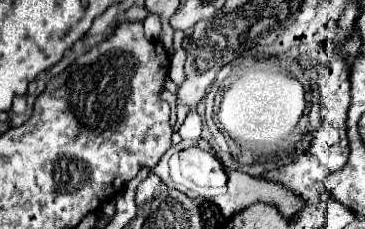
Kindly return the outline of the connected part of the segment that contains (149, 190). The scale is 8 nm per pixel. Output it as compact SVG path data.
M149 175L147 179L143 179L141 181L141 185L137 187L137 191L135 191L135 205L141 209L143 207L143 203L147 201L147 199L151 199L153 197L153 193L157 191L157 187L161 185L161 179L159 177L155 177L155 175Z

